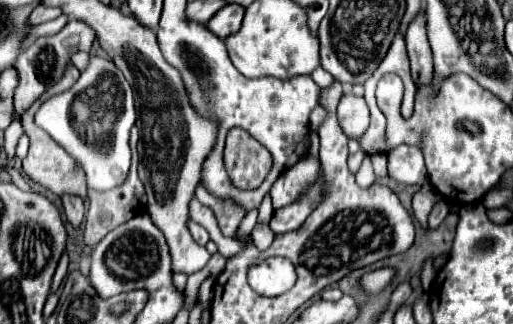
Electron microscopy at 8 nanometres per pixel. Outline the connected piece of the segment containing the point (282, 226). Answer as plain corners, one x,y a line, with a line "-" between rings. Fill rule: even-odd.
321,177
319,181
301,197
299,203
293,203
289,207
283,207
279,211
273,213
271,217
271,231
273,233
287,233
287,231
295,231
301,227
301,223
309,217
309,213
319,205
321,199

